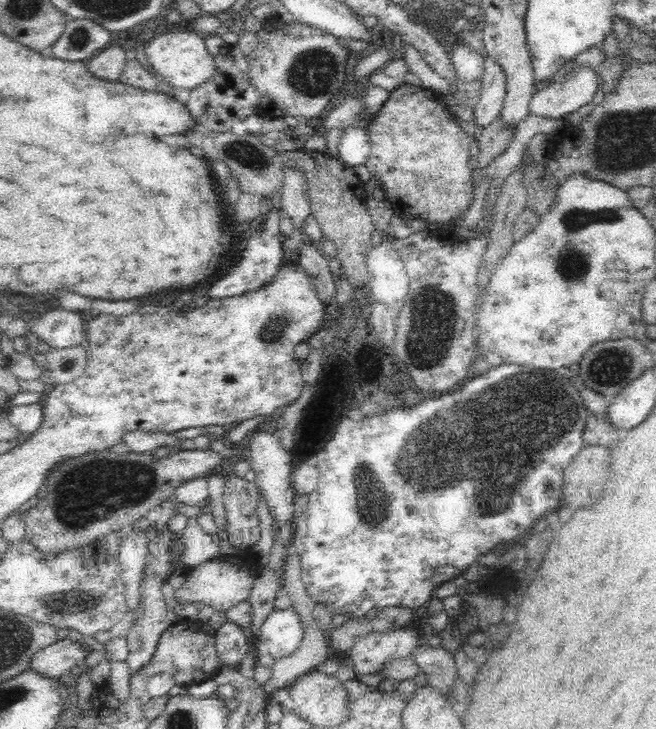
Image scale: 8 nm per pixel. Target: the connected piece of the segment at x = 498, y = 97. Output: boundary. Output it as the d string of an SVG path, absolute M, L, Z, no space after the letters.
M486 60L486 70L481 78L480 100L473 106L473 124L478 131L484 126L488 126L490 122L494 122L501 114L506 96L506 75L495 60Z

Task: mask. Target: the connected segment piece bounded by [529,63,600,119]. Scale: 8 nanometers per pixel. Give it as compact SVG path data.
M582 64L580 67L573 68L572 72L566 74L563 80L550 83L542 90L535 92L529 102L529 112L540 118L566 119L569 114L574 113L578 108L592 102L599 81L598 66Z

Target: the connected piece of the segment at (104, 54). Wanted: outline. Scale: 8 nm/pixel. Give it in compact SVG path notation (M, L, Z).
M112 46L87 59L86 64L94 77L115 82L122 76L127 59L128 53L122 46Z

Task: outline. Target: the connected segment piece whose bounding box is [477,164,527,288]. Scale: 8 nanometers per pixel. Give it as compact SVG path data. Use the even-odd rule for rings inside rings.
M522 164L516 167L501 186L500 194L493 210L493 225L490 228L490 240L484 251L480 272L478 272L478 288L484 288L493 275L495 266L509 253L515 243L513 228L520 212L527 207L527 188L522 181Z

